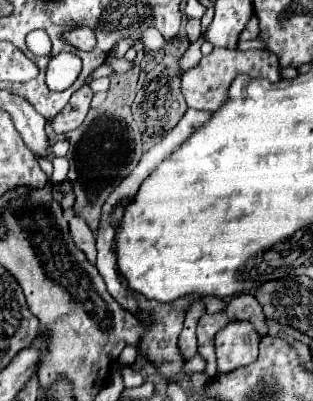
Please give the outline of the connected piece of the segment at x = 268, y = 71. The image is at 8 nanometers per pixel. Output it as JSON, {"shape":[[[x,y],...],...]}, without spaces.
{"shape":[[[214,49],[210,55],[202,57],[200,63],[186,71],[182,75],[182,95],[192,109],[206,109],[214,111],[228,101],[228,89],[230,83],[238,75],[248,75],[256,79],[268,79],[268,81],[280,81],[280,63],[276,61],[276,53],[268,49],[250,49],[250,51],[238,51],[238,49]]]}

